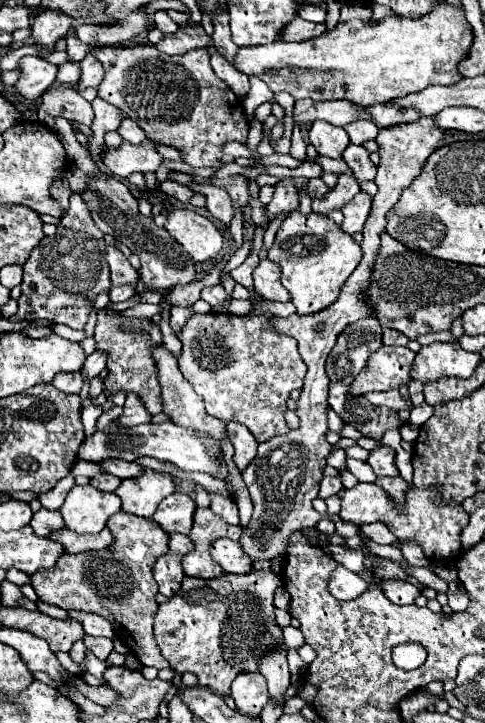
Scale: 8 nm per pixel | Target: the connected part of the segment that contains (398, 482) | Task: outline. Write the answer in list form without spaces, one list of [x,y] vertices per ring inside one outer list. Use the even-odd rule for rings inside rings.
[[[396,475],[396,477],[380,477],[380,479],[376,479],[376,485],[380,485],[394,499],[400,499],[400,495],[408,489],[408,483],[402,479],[402,475]]]

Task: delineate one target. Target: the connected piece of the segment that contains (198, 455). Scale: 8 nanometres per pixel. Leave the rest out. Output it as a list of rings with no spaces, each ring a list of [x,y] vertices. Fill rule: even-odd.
[[[172,421],[168,423],[146,423],[136,427],[120,427],[110,423],[106,431],[96,431],[92,437],[86,437],[78,449],[78,457],[86,461],[104,461],[104,459],[126,459],[134,461],[140,455],[150,455],[160,461],[172,461],[184,471],[202,471],[208,475],[218,473],[218,461],[208,453],[204,437],[194,429],[184,429]]]

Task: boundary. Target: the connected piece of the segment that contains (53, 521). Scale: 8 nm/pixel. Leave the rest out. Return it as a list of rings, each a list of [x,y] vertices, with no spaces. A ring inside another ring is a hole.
[[[40,509],[38,513],[34,513],[30,525],[32,525],[34,533],[42,535],[42,537],[44,535],[48,537],[52,531],[66,527],[64,521],[62,521],[62,517],[60,517],[60,511],[48,511],[48,509]]]

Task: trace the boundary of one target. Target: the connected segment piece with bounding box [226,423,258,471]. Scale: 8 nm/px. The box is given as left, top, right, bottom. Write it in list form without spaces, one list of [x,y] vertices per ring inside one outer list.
[[[228,423],[226,431],[234,443],[234,463],[236,467],[242,471],[250,465],[250,461],[256,457],[256,447],[258,441],[248,433],[248,427],[240,425],[240,423]]]

